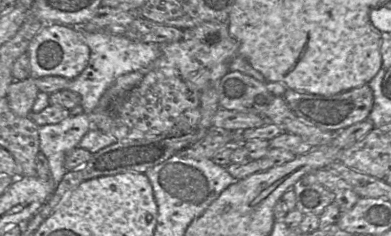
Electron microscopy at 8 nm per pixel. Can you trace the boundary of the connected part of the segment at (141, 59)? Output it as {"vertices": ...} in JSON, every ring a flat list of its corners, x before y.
{"vertices":[[81,26,75,27,83,36,90,49,90,58,86,68,73,80,67,90,78,93,81,97,80,105,85,114,91,114,99,104,103,93,124,74,135,71,147,71,161,53,161,44,136,42,125,35,115,35,106,32,89,32]]}

